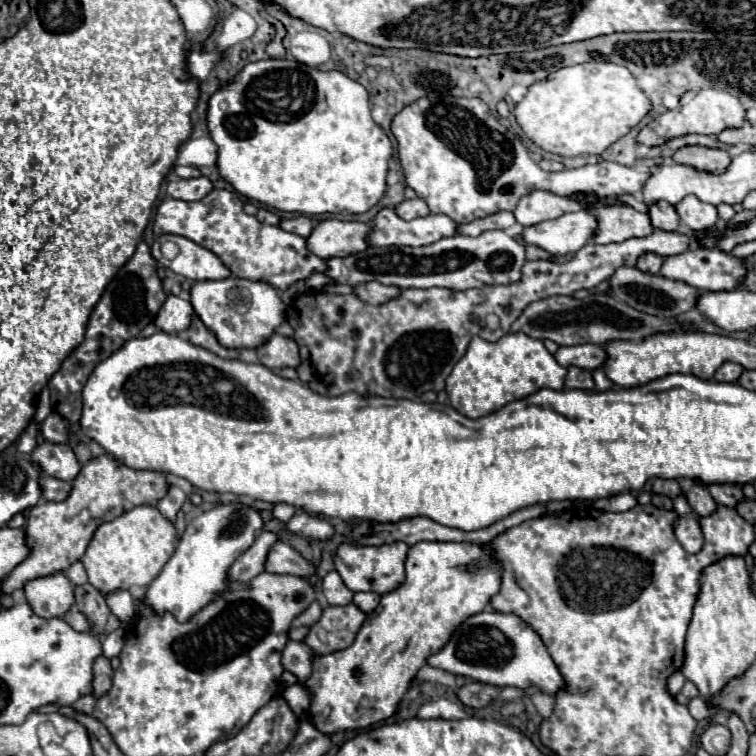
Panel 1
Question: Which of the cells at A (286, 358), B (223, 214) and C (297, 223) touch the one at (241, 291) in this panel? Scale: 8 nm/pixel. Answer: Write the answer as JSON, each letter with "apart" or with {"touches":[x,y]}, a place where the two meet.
{"A":{"touches":[263,341]},"B":{"touches":[258,281]},"C":"apart"}

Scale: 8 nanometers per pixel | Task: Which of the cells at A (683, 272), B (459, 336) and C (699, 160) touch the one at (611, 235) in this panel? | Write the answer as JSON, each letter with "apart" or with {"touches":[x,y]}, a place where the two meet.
{"A":"apart","B":{"touches":[623,241]},"C":"apart"}

